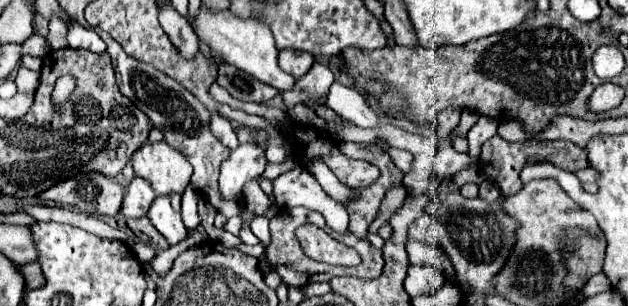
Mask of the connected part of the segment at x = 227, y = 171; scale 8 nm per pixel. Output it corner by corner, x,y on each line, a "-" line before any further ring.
252,143
238,145
230,157
220,167
220,195
224,201
240,201
242,187
252,181
260,179
266,169
264,149

